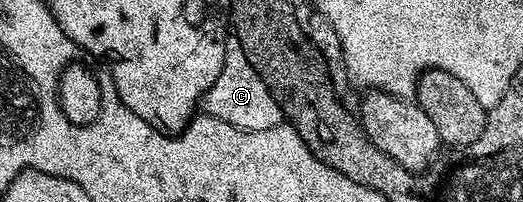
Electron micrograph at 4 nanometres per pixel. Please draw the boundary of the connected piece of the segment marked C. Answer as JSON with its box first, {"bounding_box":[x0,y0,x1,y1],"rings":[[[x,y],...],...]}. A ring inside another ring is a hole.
{"bounding_box":[204,36,284,132],"rings":[[[236,36],[226,39],[224,64],[216,82],[204,97],[204,108],[207,115],[220,118],[229,125],[250,132],[271,129],[272,126],[280,124],[284,118],[267,84],[256,74],[256,70],[253,70],[248,58],[245,57],[244,50],[240,49],[240,42]]]}

